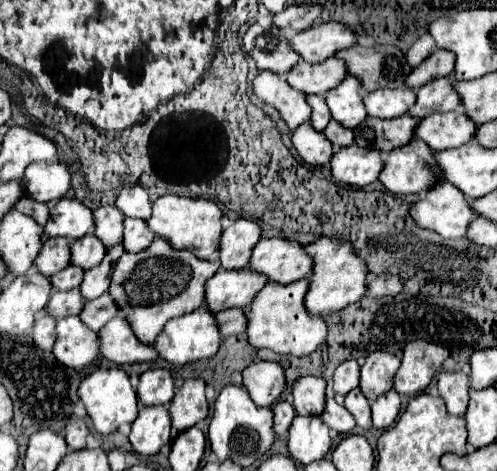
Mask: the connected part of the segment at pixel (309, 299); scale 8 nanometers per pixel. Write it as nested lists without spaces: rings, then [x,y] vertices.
[[[317,238],[313,244],[305,246],[307,254],[315,260],[313,276],[309,278],[309,292],[305,296],[305,306],[309,314],[327,314],[337,312],[353,302],[359,302],[367,292],[367,274],[369,268],[365,268],[365,260],[361,260],[355,254],[353,244],[349,240],[333,240],[333,238]]]

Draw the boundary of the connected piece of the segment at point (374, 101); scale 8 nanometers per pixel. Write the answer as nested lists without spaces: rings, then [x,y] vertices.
[[[407,86],[399,90],[373,90],[363,96],[369,116],[375,118],[397,118],[409,112],[415,104],[415,92]]]

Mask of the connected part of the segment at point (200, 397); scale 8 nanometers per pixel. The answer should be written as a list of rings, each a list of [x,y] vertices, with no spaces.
[[[201,378],[185,380],[169,404],[173,428],[177,432],[183,432],[203,420],[207,412],[209,406],[205,400],[205,382]]]

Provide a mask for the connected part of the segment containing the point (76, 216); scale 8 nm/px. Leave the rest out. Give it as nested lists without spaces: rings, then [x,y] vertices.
[[[63,198],[53,206],[51,218],[45,224],[45,232],[51,238],[65,236],[77,240],[93,232],[93,212],[77,198]]]

